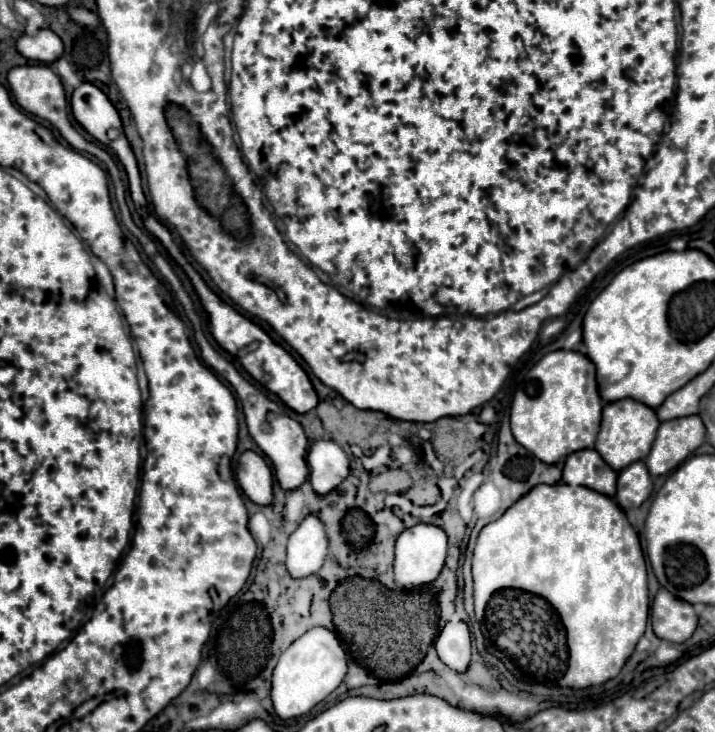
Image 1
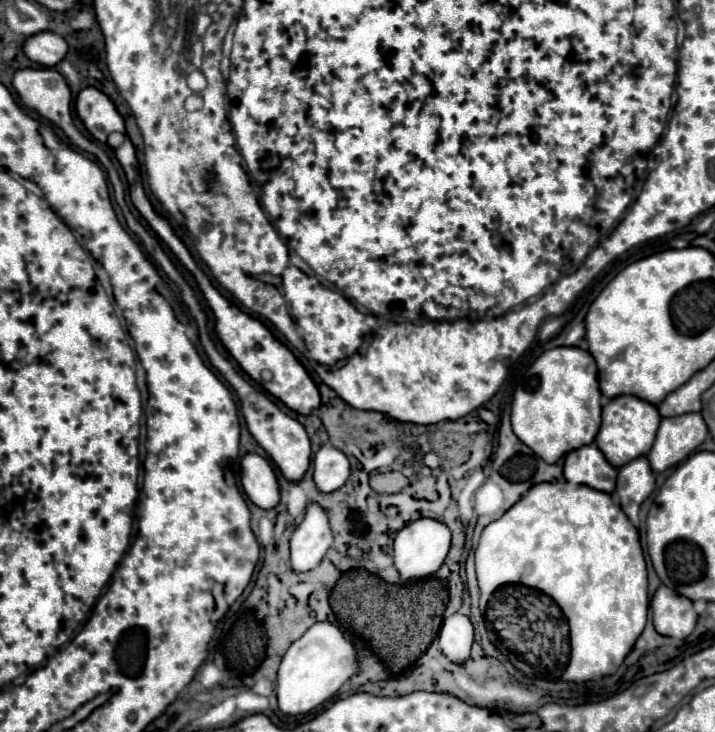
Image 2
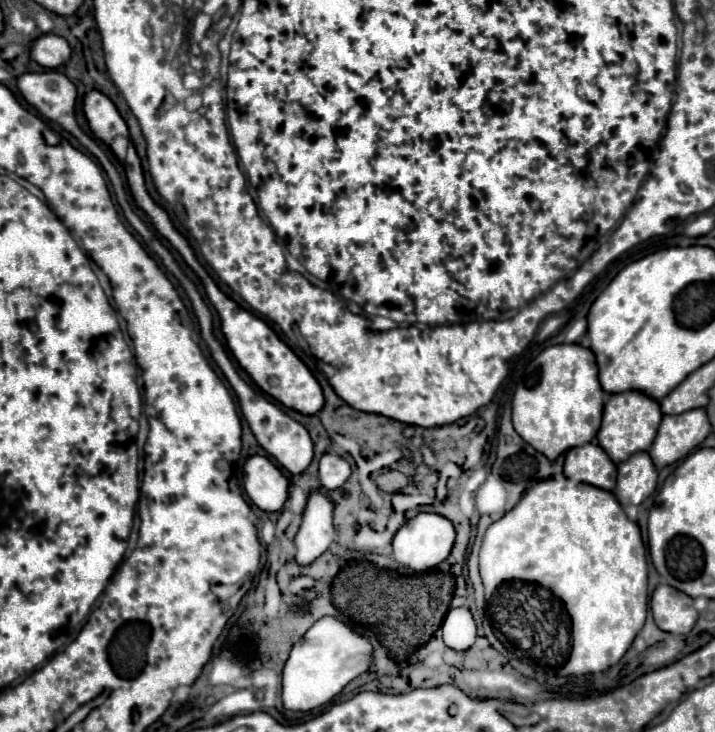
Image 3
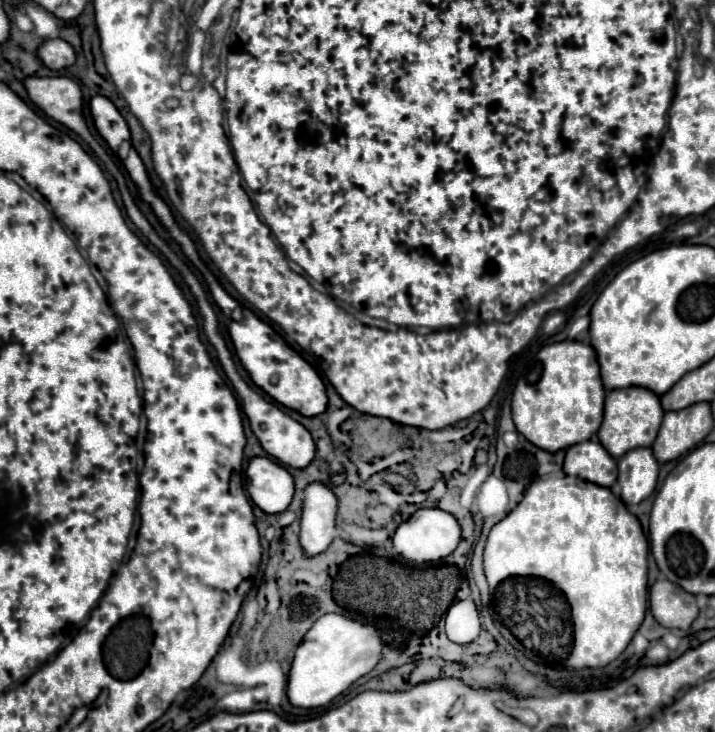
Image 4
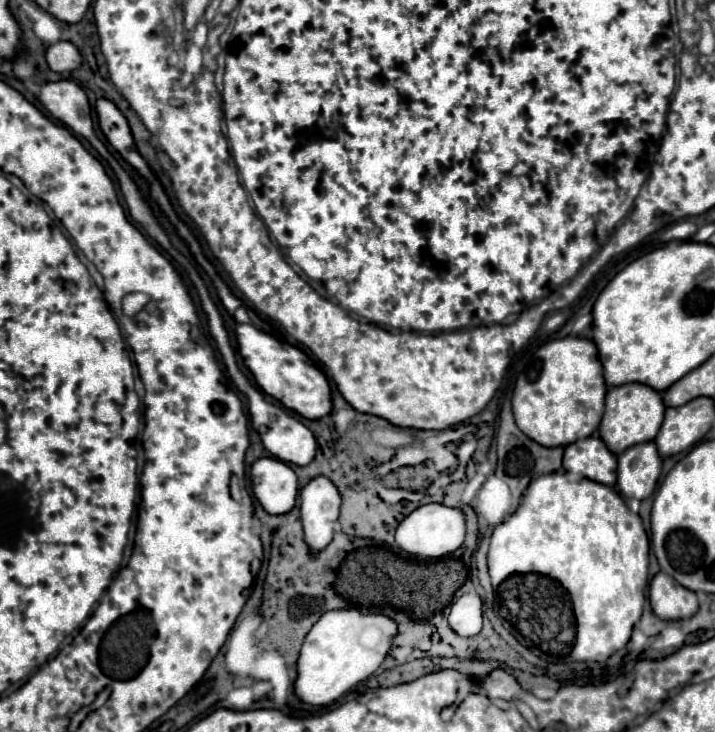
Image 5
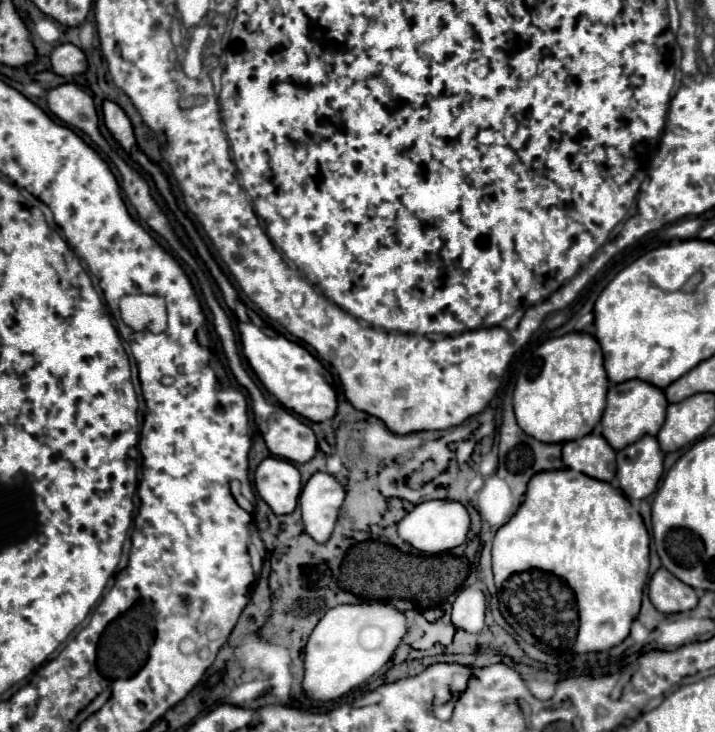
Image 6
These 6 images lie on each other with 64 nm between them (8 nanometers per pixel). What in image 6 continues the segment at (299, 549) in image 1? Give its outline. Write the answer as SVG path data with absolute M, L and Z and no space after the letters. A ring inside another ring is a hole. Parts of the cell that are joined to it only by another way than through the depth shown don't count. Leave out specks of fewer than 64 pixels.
M318 472L302 488L300 494L302 522L308 536L312 536L318 544L328 542L342 502L344 488L330 474Z

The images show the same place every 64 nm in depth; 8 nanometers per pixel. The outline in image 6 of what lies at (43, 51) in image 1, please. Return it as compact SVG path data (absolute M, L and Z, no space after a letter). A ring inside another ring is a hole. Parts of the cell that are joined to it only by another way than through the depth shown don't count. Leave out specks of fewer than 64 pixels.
M58 44L50 54L52 70L64 78L72 78L86 70L86 56L74 44Z

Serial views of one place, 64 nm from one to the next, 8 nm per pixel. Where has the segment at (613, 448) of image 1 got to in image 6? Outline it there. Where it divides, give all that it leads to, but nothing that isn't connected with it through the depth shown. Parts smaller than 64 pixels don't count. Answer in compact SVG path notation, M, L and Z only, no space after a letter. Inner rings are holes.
M628 380L622 384L612 384L608 388L608 404L602 416L602 436L616 450L624 448L624 444L632 444L632 440L640 440L640 436L656 436L664 422L666 406L668 402L664 392L648 382Z

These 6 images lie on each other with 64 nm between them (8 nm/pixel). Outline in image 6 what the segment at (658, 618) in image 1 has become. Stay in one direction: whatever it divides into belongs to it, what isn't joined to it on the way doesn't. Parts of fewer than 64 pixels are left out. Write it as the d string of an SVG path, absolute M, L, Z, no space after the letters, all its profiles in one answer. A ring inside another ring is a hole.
M660 568L654 572L648 584L648 596L654 608L662 614L678 614L696 608L698 596L694 588L676 580L668 570Z

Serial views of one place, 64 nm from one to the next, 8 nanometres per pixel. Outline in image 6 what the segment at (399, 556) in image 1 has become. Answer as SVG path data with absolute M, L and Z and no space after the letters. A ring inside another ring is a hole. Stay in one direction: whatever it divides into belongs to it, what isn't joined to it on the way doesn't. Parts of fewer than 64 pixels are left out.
M430 500L430 502L418 504L410 514L406 514L398 522L398 536L406 544L410 544L412 548L416 548L424 554L440 554L440 552L460 546L466 540L468 528L470 528L470 516L460 502Z

